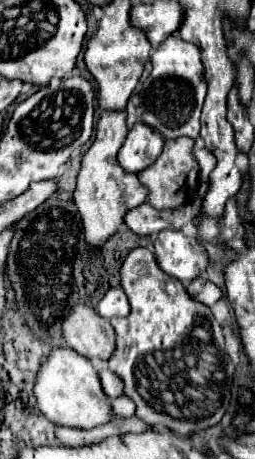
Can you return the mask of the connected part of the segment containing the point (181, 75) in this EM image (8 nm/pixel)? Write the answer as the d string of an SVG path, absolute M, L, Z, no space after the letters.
M177 32L161 42L161 46L151 54L153 70L143 82L143 96L139 106L139 116L145 124L157 128L163 138L199 136L199 116L207 92L207 82L203 80L203 64L197 46L185 42Z

